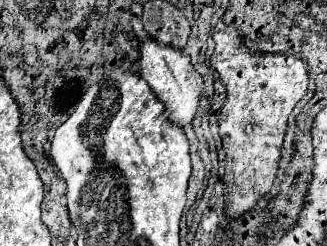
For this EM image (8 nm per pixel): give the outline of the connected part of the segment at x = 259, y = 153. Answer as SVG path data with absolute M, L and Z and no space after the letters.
M232 26L214 30L212 38L216 42L212 66L228 90L228 98L218 112L218 122L226 152L224 216L234 220L248 212L260 196L270 192L278 170L286 120L306 94L308 72L304 62L294 56L256 54L248 50Z

